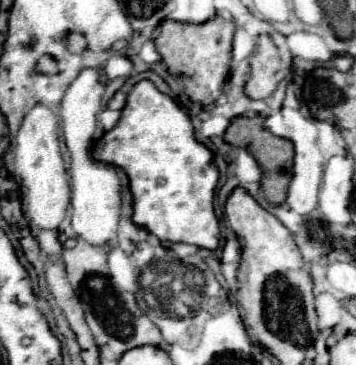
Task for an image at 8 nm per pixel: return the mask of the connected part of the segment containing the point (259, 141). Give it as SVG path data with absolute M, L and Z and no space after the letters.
M262 116L234 118L232 124L228 126L226 134L224 134L224 140L228 144L232 144L232 146L246 148L256 158L256 162L258 162L258 166L262 168L264 174L274 174L274 176L262 176L260 186L262 186L262 190L266 194L266 200L270 200L274 204L282 204L286 200L288 184L290 184L290 178L292 178L292 158L294 158L292 142L284 140L284 138L278 138L268 128L264 128L264 118Z

